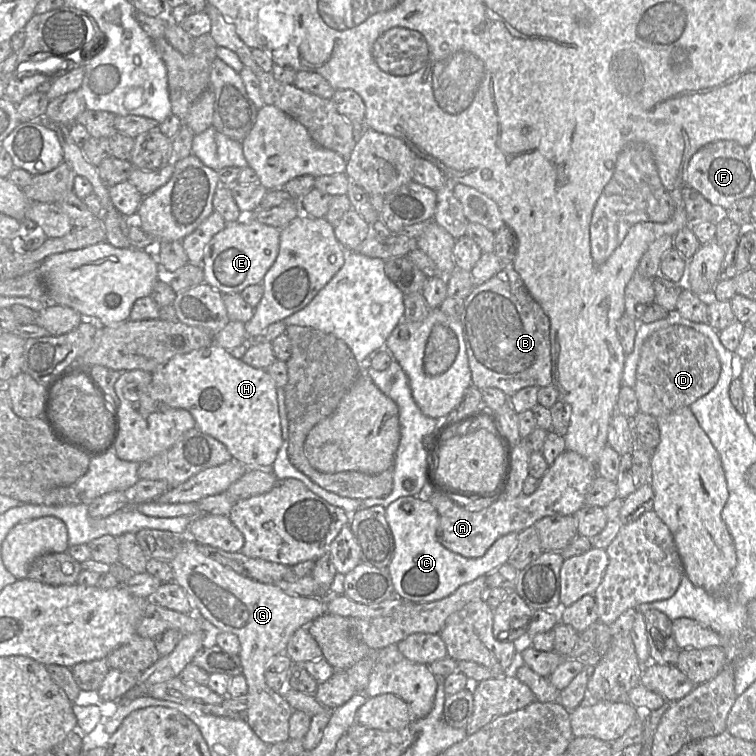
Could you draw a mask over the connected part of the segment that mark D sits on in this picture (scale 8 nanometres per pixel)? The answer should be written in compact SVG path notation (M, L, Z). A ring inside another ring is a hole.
M672 325L651 334L643 343L636 370L635 393L639 412L659 417L708 394L717 384L721 362L711 340L683 325Z

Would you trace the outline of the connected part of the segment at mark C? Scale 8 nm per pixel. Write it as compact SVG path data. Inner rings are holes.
M417 496L398 498L385 508L385 517L395 543L394 555L387 569L396 595L414 603L440 600L452 594L461 585L486 576L506 564L518 544L518 533L511 532L499 537L481 557L467 558L457 554L438 540L440 517L435 507Z

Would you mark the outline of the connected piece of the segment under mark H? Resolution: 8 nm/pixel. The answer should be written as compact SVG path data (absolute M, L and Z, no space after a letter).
M212 344L207 347L193 350L189 353L172 357L152 371L151 376L152 380L149 385L149 389L151 388L151 397L153 399L159 399L162 403L172 408L187 410L193 416L196 428L223 443L232 455L233 459L241 462L247 467L262 467L269 468L271 470L271 466L276 459L277 453L283 444L283 439L278 410L276 383L265 369L254 368L243 362L241 359L233 357L228 350L217 346L216 344Z

